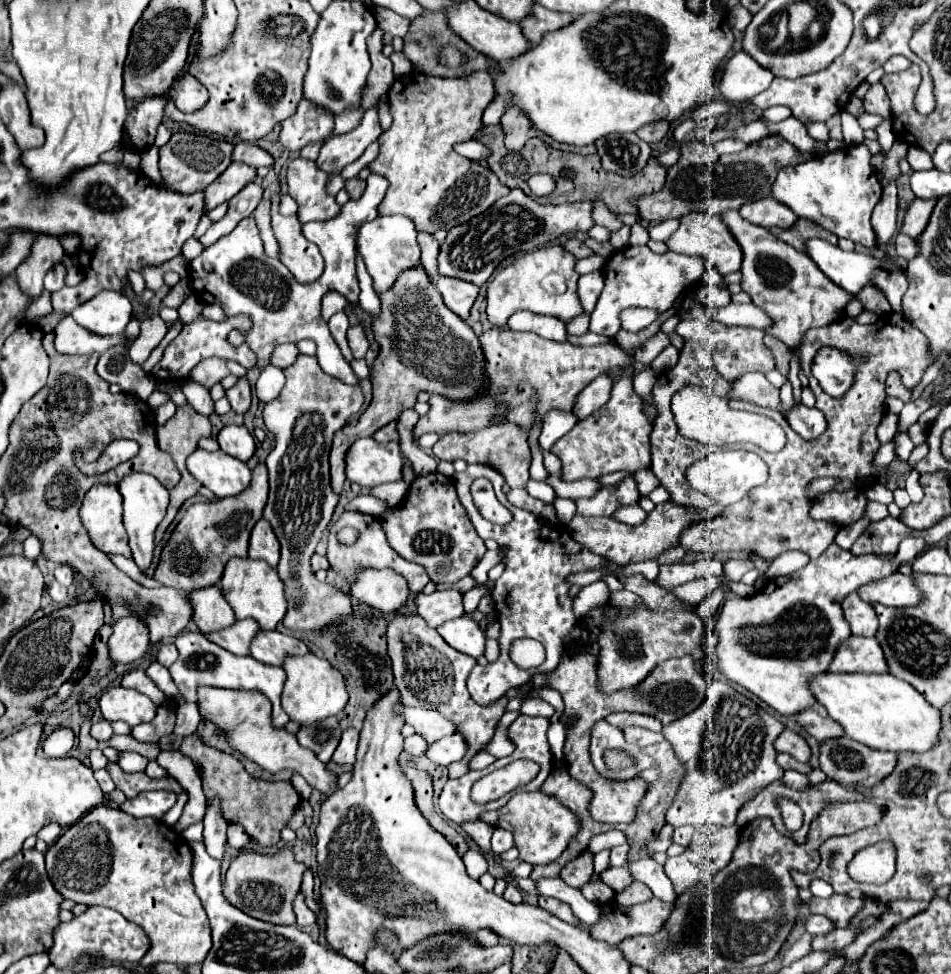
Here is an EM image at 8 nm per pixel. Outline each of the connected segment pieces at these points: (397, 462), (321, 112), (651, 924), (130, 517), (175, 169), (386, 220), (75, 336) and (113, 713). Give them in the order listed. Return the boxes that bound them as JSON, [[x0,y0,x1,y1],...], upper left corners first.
[[346,438,404,488],[280,100,334,150],[590,898,674,946],[120,474,168,572],[160,132,232,194],[356,216,422,294],[54,316,132,354],[98,686,158,726]]

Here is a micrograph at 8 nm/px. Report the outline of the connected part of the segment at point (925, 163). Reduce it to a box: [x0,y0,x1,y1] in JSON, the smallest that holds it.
[906,146,934,170]

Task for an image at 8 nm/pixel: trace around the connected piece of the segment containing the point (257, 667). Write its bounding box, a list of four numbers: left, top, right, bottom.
[170,632,290,728]

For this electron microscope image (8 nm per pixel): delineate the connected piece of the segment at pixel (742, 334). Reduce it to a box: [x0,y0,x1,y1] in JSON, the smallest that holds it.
[700,320,774,382]

